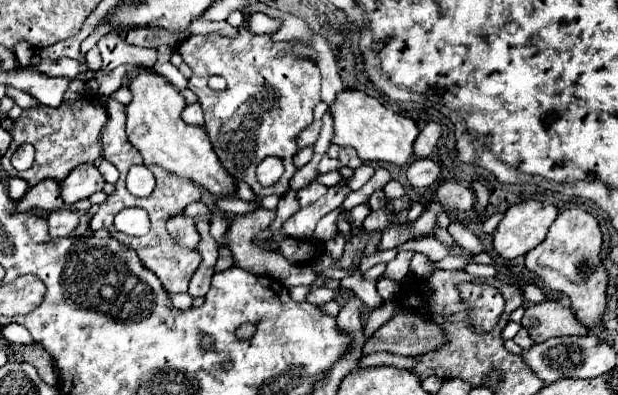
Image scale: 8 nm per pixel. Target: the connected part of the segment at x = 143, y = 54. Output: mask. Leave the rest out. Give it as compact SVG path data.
M107 33L105 37L99 39L97 43L101 57L103 57L103 71L109 73L115 67L129 63L129 65L147 65L153 67L157 61L157 51L155 49L143 49L143 47L133 47L125 43L119 35Z

